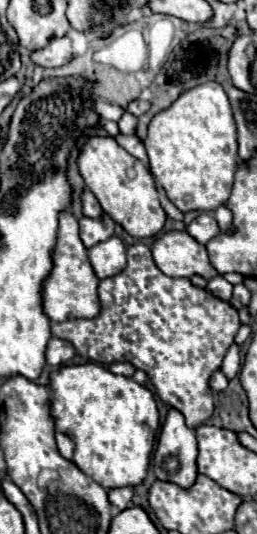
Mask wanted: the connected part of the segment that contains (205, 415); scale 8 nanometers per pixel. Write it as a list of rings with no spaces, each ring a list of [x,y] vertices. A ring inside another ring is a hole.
[[[144,243],[128,247],[126,269],[100,281],[98,295],[102,303],[98,319],[52,323],[52,335],[72,341],[88,361],[110,365],[124,359],[136,369],[146,371],[158,397],[168,407],[178,409],[190,429],[210,419],[214,411],[210,377],[220,369],[240,327],[236,307],[206,289],[194,287],[190,279],[166,277],[156,267],[150,247]]]

